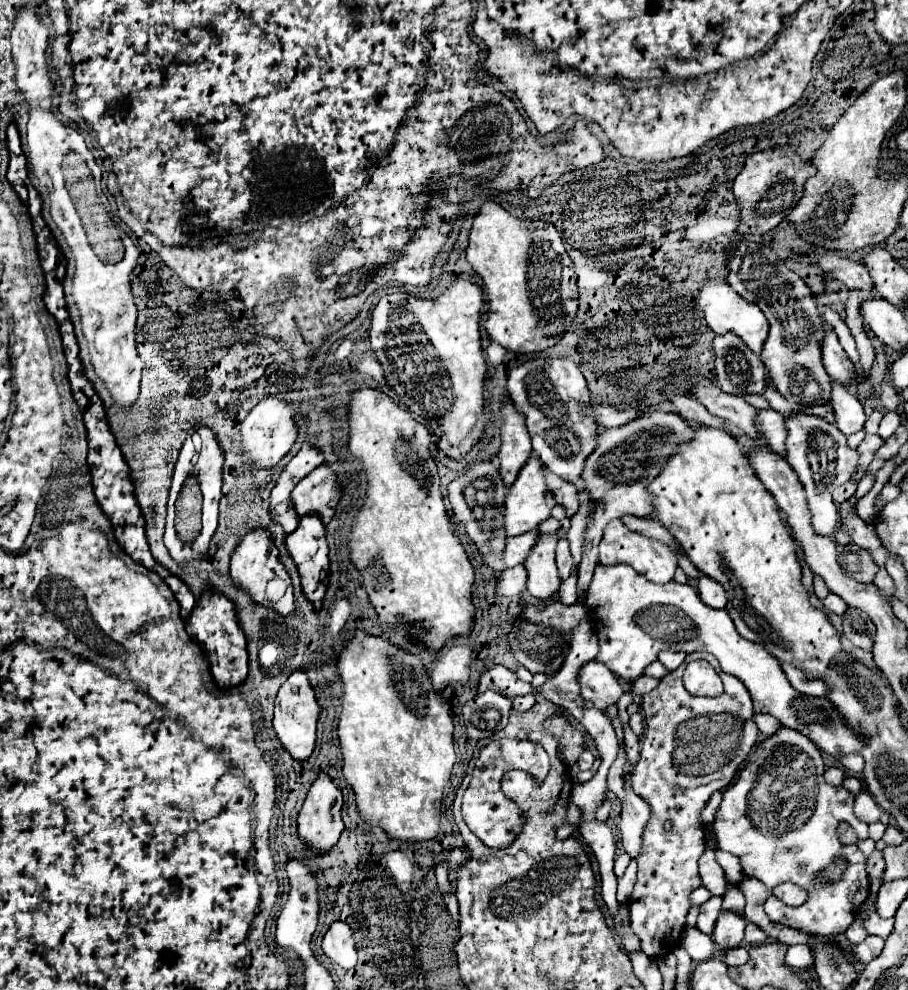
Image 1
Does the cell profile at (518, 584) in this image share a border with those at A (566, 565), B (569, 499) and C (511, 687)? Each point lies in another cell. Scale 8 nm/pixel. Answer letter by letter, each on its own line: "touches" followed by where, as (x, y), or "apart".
A: apart
B: apart
C: apart

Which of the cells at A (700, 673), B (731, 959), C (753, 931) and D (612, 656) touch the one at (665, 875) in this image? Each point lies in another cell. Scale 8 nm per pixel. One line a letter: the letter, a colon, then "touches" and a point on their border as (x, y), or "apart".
A: touches (699, 695)
B: apart
C: apart
D: touches (744, 685)

